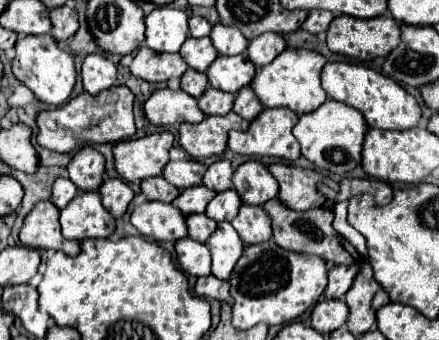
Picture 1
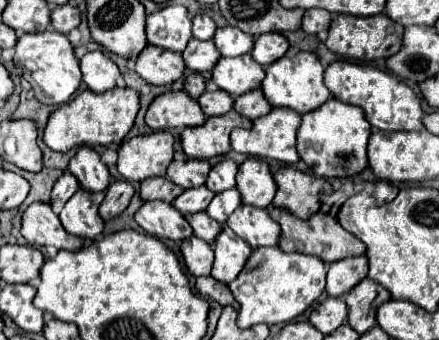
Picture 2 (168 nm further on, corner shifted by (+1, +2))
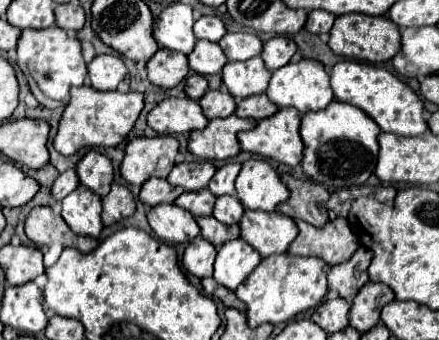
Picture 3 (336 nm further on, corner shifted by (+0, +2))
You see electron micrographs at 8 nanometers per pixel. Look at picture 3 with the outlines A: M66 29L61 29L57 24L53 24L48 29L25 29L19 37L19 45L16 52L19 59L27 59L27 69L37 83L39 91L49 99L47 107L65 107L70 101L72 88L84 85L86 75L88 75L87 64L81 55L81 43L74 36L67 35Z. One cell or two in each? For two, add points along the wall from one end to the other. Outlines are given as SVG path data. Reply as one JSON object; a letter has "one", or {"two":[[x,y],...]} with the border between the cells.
{"A":"one"}

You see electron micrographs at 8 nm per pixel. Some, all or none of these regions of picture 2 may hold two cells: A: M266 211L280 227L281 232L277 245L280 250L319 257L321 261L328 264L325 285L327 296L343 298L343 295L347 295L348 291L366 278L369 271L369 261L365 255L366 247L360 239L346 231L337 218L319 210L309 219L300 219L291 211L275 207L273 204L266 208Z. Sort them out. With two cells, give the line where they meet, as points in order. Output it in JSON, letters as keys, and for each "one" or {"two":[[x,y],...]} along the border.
{"A":{"two":[[364,255],[345,256],[328,265]]}}

